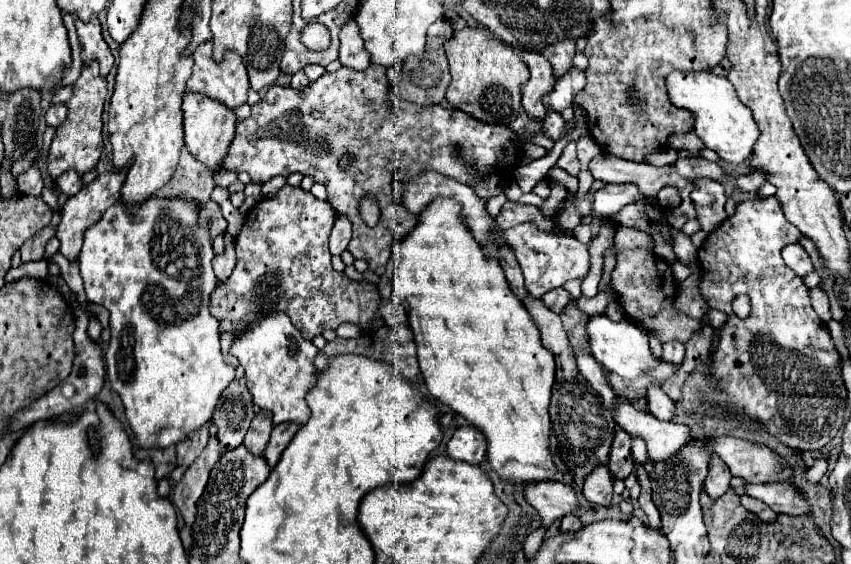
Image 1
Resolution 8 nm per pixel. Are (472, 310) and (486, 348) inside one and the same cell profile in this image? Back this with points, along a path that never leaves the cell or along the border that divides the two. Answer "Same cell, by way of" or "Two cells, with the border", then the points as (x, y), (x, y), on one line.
Same cell, by way of (477, 329)

